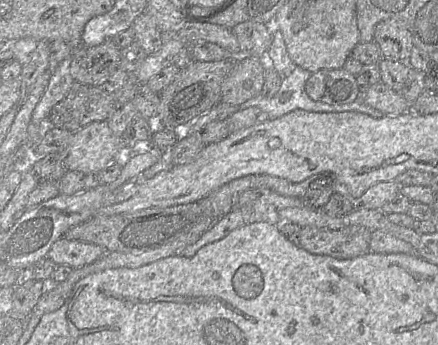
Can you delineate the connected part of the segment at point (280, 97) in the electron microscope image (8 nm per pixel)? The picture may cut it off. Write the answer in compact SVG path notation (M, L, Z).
M294 64L291 71L287 75L282 76L281 86L273 97L265 97L259 94L240 104L239 110L248 107L258 107L268 115L268 119L281 117L296 109L320 113L352 111L365 113L374 118L384 116L379 110L367 105L361 96L351 103L339 105L314 101L305 91L306 81L311 76L311 72Z

